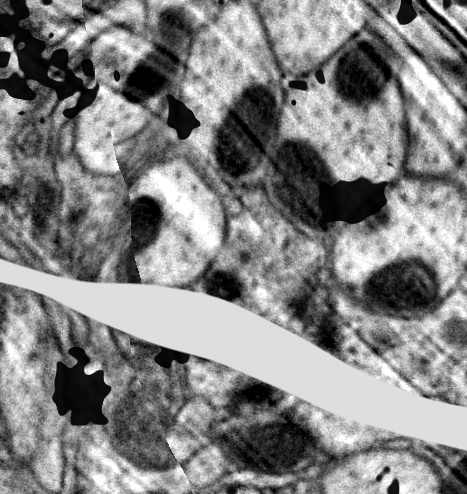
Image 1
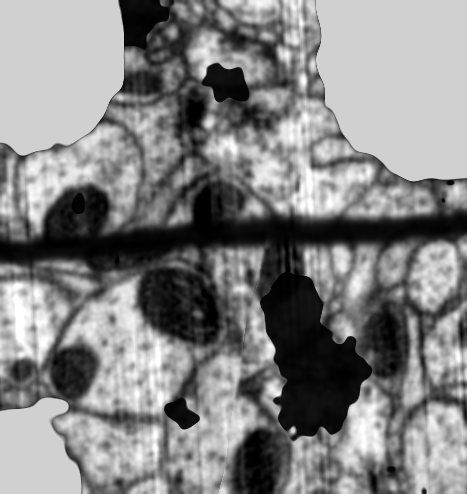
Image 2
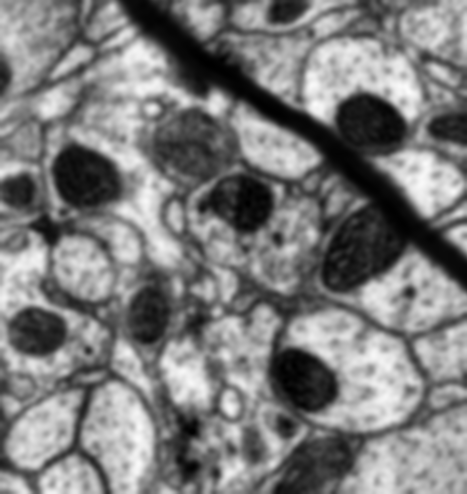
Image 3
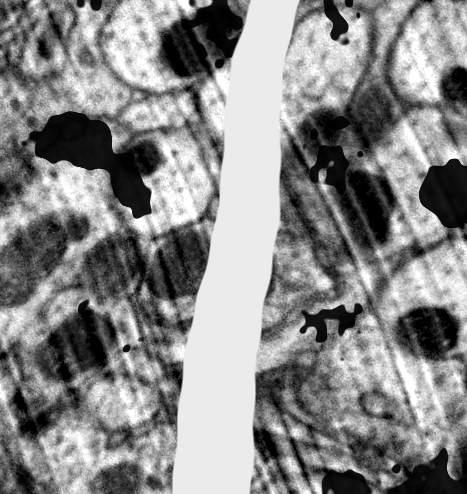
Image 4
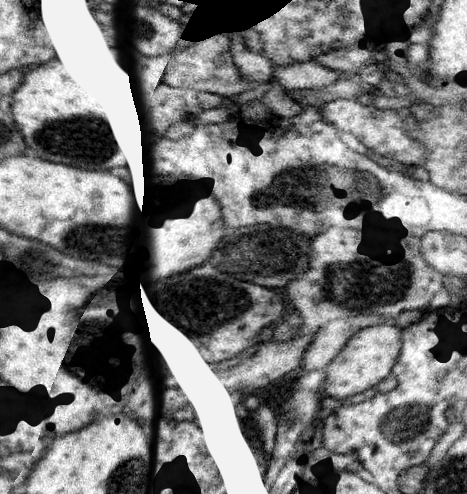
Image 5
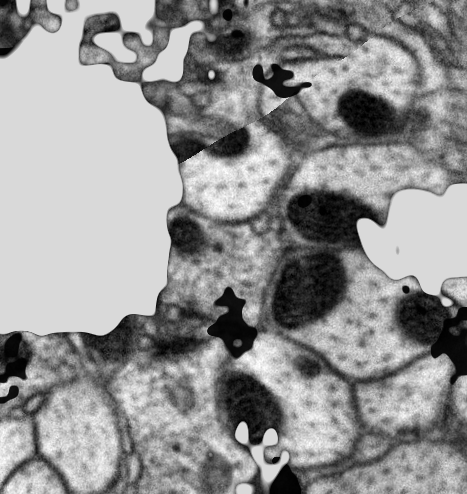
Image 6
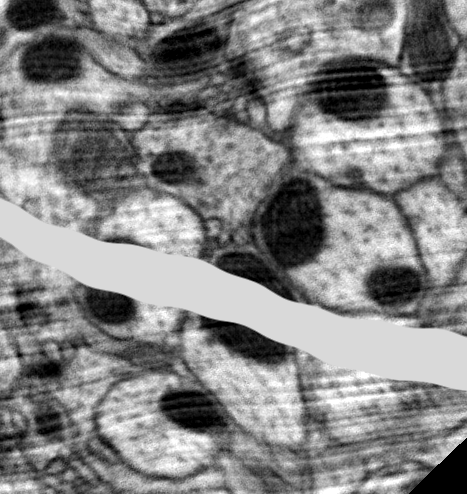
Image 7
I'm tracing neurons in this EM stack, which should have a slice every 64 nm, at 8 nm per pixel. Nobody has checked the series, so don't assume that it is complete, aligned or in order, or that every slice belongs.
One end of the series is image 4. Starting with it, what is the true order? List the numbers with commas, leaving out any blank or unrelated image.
4, 5, 3, 2, 7, 6, 1

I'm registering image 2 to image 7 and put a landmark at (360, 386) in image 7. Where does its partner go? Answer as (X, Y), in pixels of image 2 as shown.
(35, 330)

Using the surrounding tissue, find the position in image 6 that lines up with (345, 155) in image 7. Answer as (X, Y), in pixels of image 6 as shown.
(293, 371)

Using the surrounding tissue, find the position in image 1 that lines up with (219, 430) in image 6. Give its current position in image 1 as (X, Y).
(417, 321)

